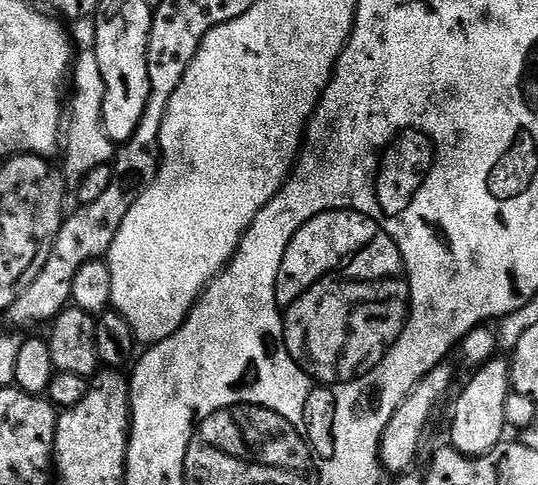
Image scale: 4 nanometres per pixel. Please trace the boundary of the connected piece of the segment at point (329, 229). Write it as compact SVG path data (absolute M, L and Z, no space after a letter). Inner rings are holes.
M334 210L318 214L318 218L310 218L294 238L290 238L290 246L286 246L286 255L282 258L282 267L278 269L278 286L276 301L281 310L287 310L291 304L298 302L310 286L314 286L324 276L330 276L345 262L352 259L357 252L378 235L376 223L366 214Z

